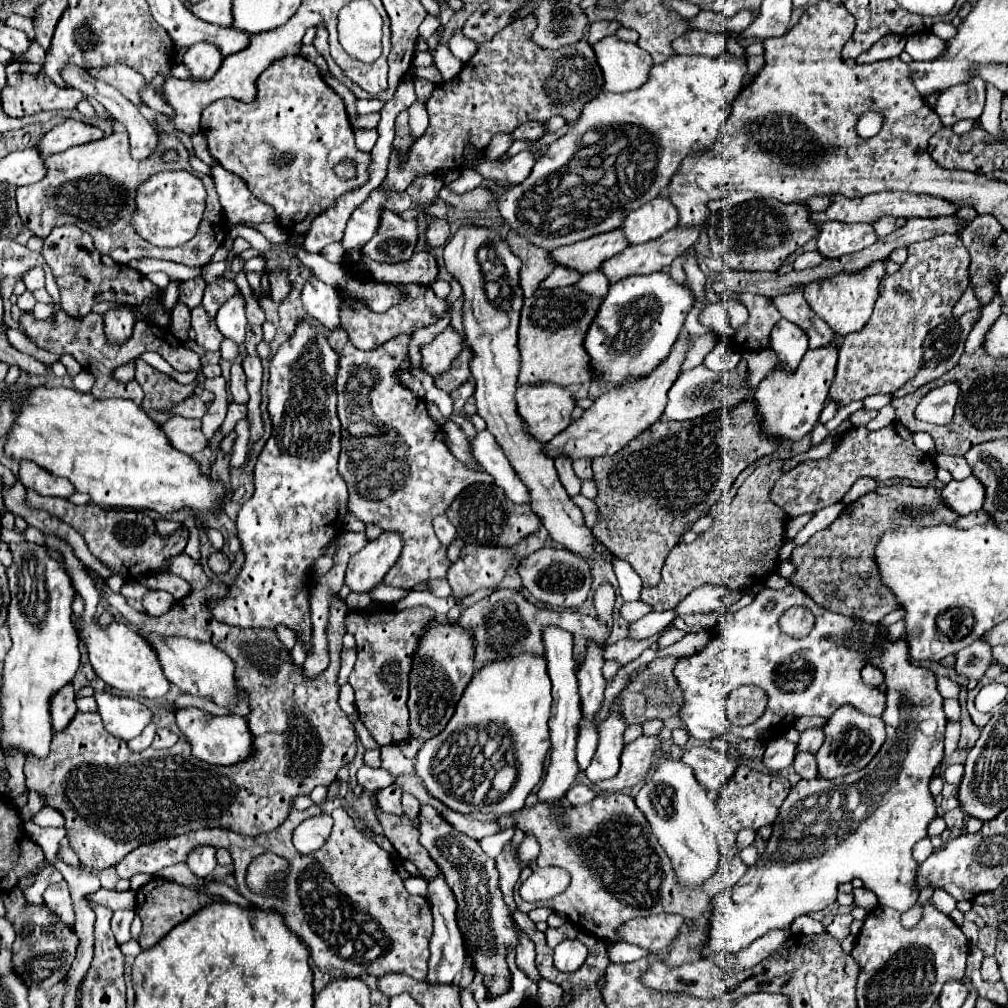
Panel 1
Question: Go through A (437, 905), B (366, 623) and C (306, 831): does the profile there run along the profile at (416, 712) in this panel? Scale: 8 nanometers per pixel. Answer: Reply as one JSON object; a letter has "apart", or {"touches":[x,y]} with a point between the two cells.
{"A":"apart","B":{"touches":[409,677]},"C":"apart"}

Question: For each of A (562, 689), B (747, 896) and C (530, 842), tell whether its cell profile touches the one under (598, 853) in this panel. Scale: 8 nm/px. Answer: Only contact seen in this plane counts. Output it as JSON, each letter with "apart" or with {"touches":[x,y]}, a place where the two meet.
{"A":{"touches":[547,803]},"B":{"touches":[702,914]},"C":{"touches":[535,836]}}

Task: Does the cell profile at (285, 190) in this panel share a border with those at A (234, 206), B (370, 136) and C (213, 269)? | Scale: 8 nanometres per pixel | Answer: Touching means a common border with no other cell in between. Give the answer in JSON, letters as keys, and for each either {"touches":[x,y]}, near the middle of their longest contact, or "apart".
{"A":{"touches":[249,190]},"B":{"touches":[355,143]},"C":"apart"}

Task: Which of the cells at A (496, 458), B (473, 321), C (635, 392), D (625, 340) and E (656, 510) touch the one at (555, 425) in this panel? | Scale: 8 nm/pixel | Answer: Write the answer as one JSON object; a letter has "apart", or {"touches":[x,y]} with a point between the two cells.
{"A":"apart","B":{"touches":[522,420]},"C":{"touches":[557,433]},"D":"apart","E":"apart"}

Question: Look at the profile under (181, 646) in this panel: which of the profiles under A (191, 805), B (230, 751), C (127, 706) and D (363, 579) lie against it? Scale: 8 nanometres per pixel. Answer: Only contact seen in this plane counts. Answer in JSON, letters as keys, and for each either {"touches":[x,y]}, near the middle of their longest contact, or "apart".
{"A":{"touches":[214,647]},"B":{"touches":[238,715]},"C":"apart","D":"apart"}

